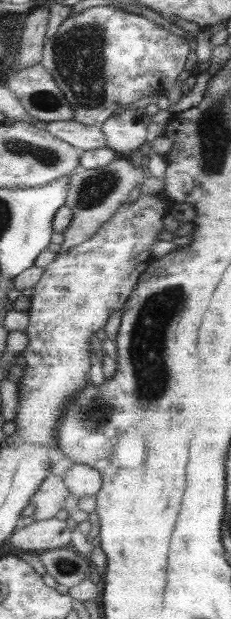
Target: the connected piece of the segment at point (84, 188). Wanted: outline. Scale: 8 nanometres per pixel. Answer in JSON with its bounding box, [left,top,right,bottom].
[56,156,145,254]

